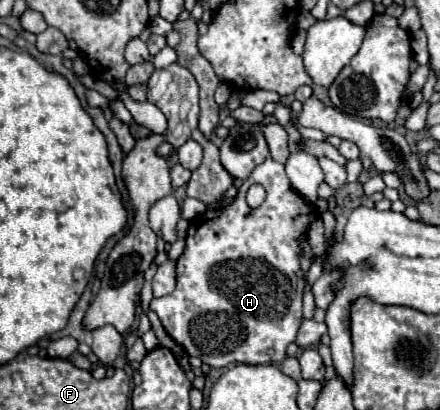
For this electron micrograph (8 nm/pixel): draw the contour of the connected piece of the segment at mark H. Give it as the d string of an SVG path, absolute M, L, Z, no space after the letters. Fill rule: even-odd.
M268 157L250 173L248 179L242 181L238 195L230 205L206 209L190 221L186 249L176 265L176 289L170 295L154 297L150 309L160 317L166 333L182 345L188 355L198 357L210 367L226 367L230 363L282 363L286 359L286 347L296 341L298 327L304 319L302 293L306 283L300 269L300 241L318 217L320 211L314 209L312 203L292 187L292 183L288 183L284 165ZM254 183L260 183L266 189L266 199L258 209L250 209L244 199L248 187Z

